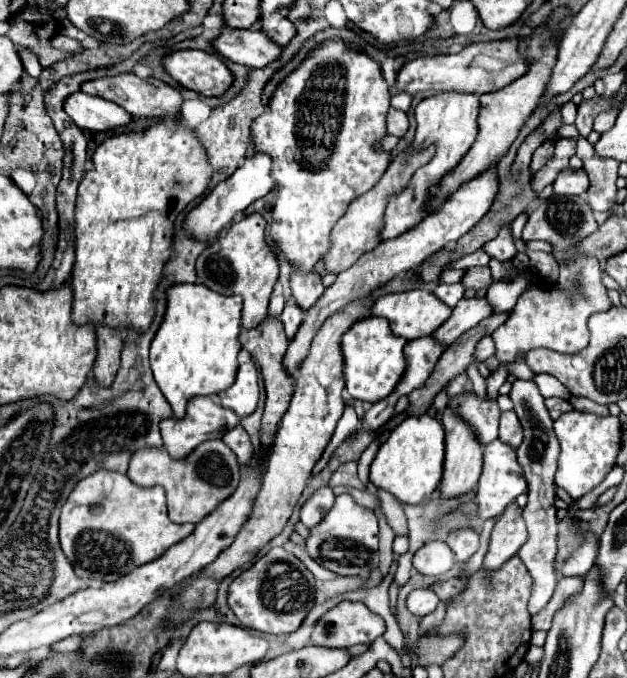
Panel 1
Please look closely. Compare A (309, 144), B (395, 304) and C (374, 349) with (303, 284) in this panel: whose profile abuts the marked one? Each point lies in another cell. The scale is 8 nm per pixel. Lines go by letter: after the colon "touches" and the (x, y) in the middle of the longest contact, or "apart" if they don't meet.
A: touches (303, 272)
B: apart
C: apart

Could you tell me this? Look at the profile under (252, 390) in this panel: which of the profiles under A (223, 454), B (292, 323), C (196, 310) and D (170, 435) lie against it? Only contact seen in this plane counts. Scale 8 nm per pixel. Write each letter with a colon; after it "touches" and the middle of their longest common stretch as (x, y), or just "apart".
A: apart
B: apart
C: touches (232, 383)
D: touches (226, 407)

